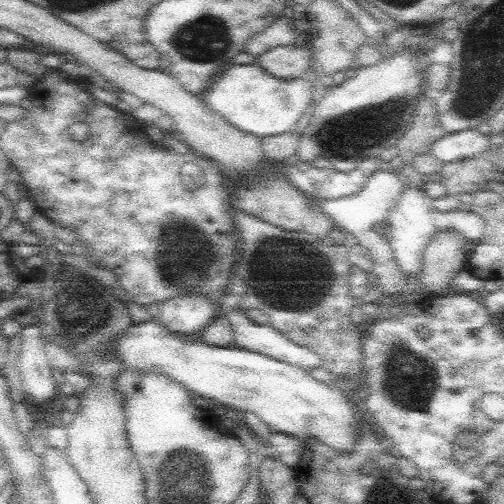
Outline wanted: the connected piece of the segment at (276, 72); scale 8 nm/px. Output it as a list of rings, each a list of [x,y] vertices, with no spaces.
[[[294,44],[274,47],[264,56],[256,58],[256,62],[273,76],[294,80],[294,78],[303,77],[310,68],[312,52],[309,49],[311,49],[310,46]]]

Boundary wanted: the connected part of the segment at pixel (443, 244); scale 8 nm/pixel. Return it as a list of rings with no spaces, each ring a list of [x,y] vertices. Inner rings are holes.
[[[440,229],[432,235],[430,242],[427,244],[422,258],[422,270],[420,277],[416,282],[420,284],[424,292],[436,292],[440,294],[444,288],[453,288],[452,279],[462,270],[467,270],[467,257],[469,250],[466,247],[468,239],[456,229]]]

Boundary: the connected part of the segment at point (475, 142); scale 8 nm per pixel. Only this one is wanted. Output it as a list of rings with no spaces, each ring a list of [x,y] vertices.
[[[468,128],[447,134],[432,143],[429,153],[434,154],[435,158],[440,158],[444,164],[448,164],[475,157],[488,147],[490,147],[490,136],[478,131],[477,128]]]

